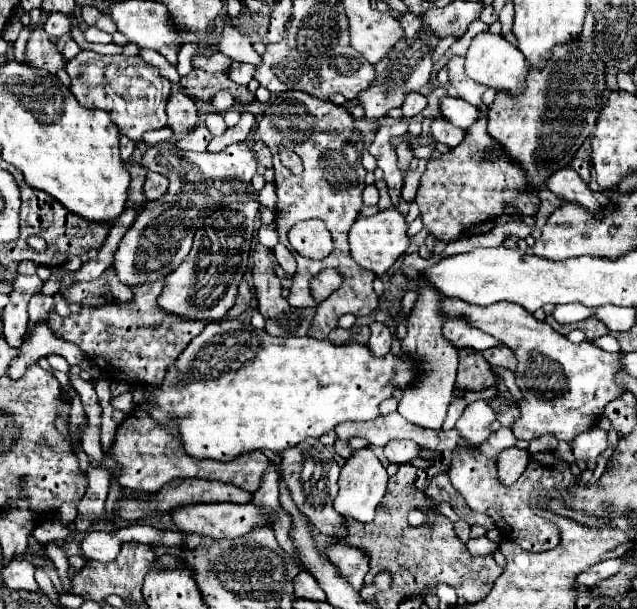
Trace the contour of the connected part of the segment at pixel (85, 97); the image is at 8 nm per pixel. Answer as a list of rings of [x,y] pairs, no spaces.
[[[81,51],[75,59],[67,63],[65,69],[71,77],[71,93],[75,95],[79,105],[111,113],[111,121],[117,125],[119,133],[127,135],[131,141],[139,143],[145,131],[161,129],[167,125],[165,103],[171,95],[171,83],[165,77],[161,77],[159,71],[145,63],[141,57],[113,57],[99,55],[93,51]]]

